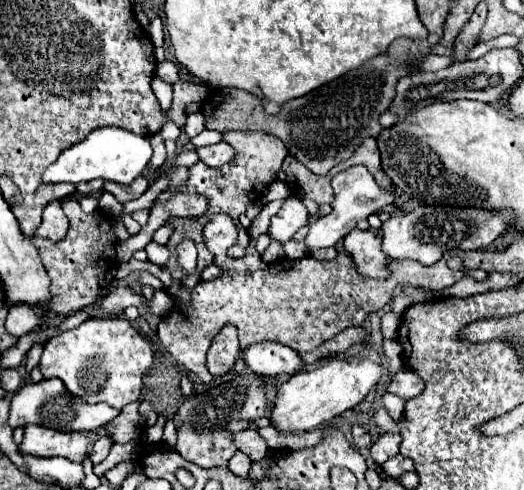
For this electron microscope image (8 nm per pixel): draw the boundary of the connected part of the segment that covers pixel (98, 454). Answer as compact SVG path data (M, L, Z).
M98 437L98 439L94 441L94 445L92 445L92 451L90 451L92 463L94 463L94 465L96 465L96 463L102 463L102 461L106 459L110 447L112 447L112 439L110 439L110 437Z

